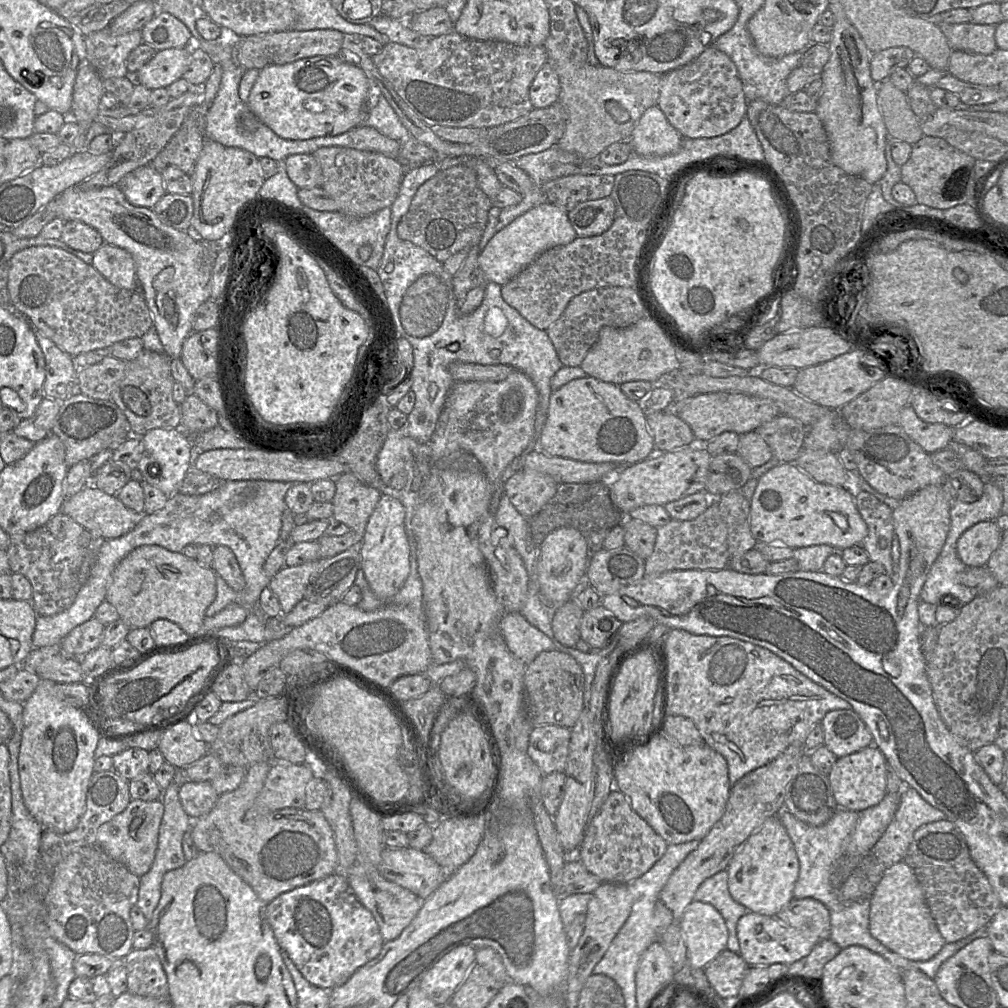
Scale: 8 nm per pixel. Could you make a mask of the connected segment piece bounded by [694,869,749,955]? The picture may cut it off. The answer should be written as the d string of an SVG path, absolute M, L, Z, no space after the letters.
M727 869L721 870L704 880L694 894L695 901L711 904L723 917L727 930L727 950L740 955L740 946L737 938L737 922L749 910L737 903L728 890Z

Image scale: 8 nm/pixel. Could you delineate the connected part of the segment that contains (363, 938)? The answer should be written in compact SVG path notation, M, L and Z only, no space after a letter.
M331 874L280 894L266 906L275 939L312 985L332 990L376 958L384 940L373 915L357 899L344 875Z

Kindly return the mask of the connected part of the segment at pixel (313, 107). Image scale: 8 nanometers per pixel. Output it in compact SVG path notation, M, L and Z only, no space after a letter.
M337 55L313 56L261 69L246 104L263 124L281 138L306 140L343 134L362 125L371 111L372 90L370 81L358 67L342 61Z

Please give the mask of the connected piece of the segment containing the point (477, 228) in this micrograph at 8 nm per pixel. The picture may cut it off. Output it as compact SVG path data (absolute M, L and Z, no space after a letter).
M466 165L452 166L439 170L418 188L407 213L397 225L397 235L444 263L455 253L479 244L491 208L492 200L479 188L474 170Z

